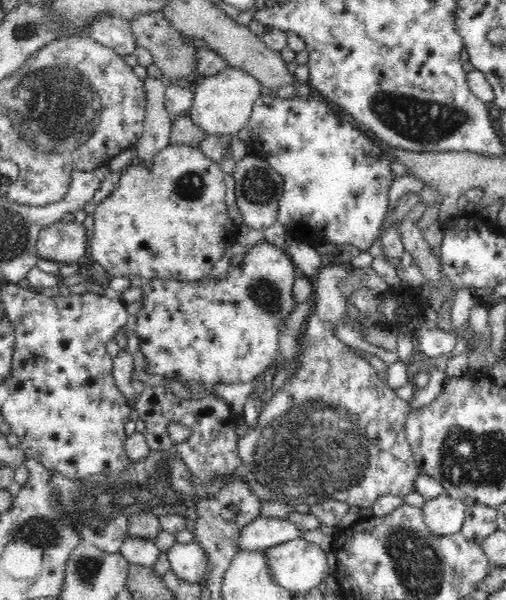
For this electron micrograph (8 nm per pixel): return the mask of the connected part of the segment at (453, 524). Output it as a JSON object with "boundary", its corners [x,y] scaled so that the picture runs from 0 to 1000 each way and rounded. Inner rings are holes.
{"boundary":[[[881,820],[844,832],[832,845],[842,875],[862,892],[889,892],[911,885],[921,842]]]}

